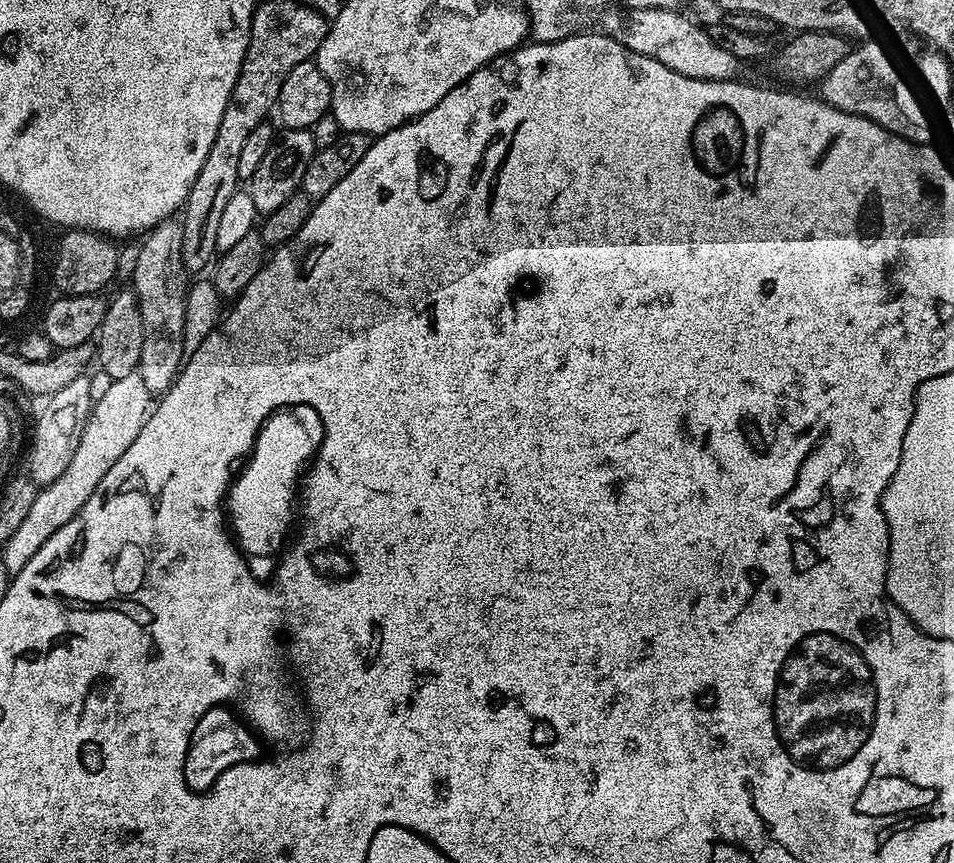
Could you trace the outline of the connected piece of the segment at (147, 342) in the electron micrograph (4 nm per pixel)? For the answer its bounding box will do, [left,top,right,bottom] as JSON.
[130,219,188,396]

